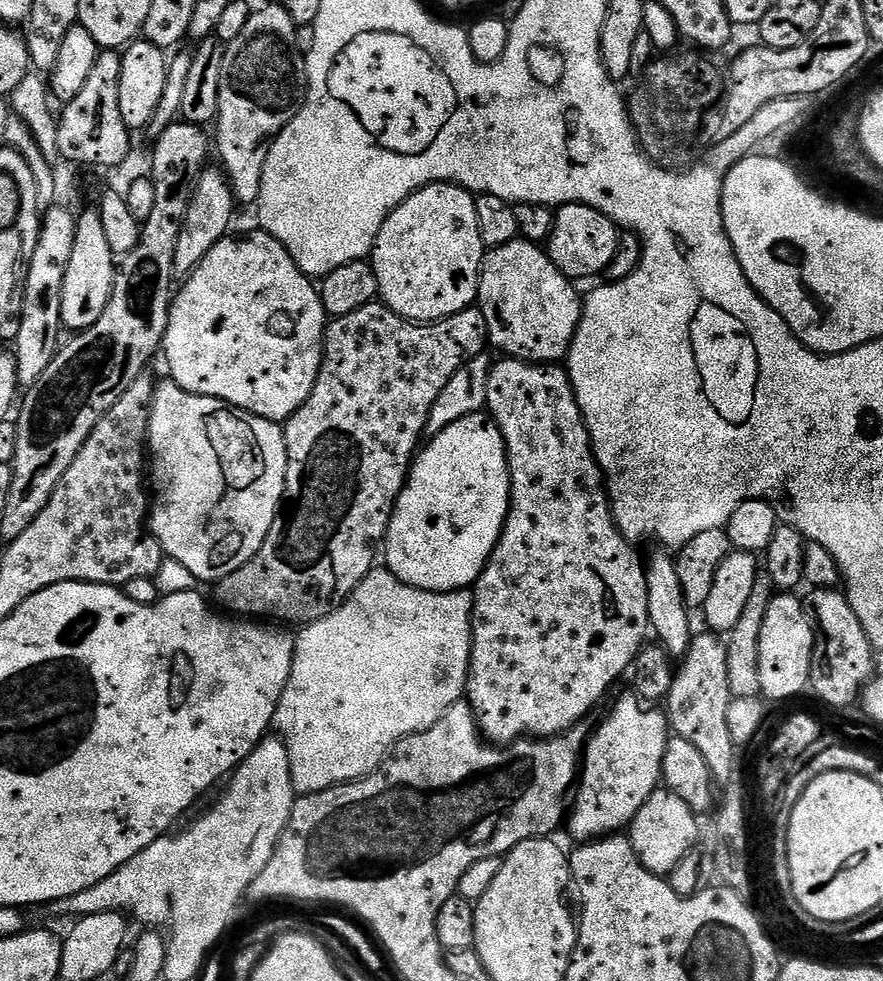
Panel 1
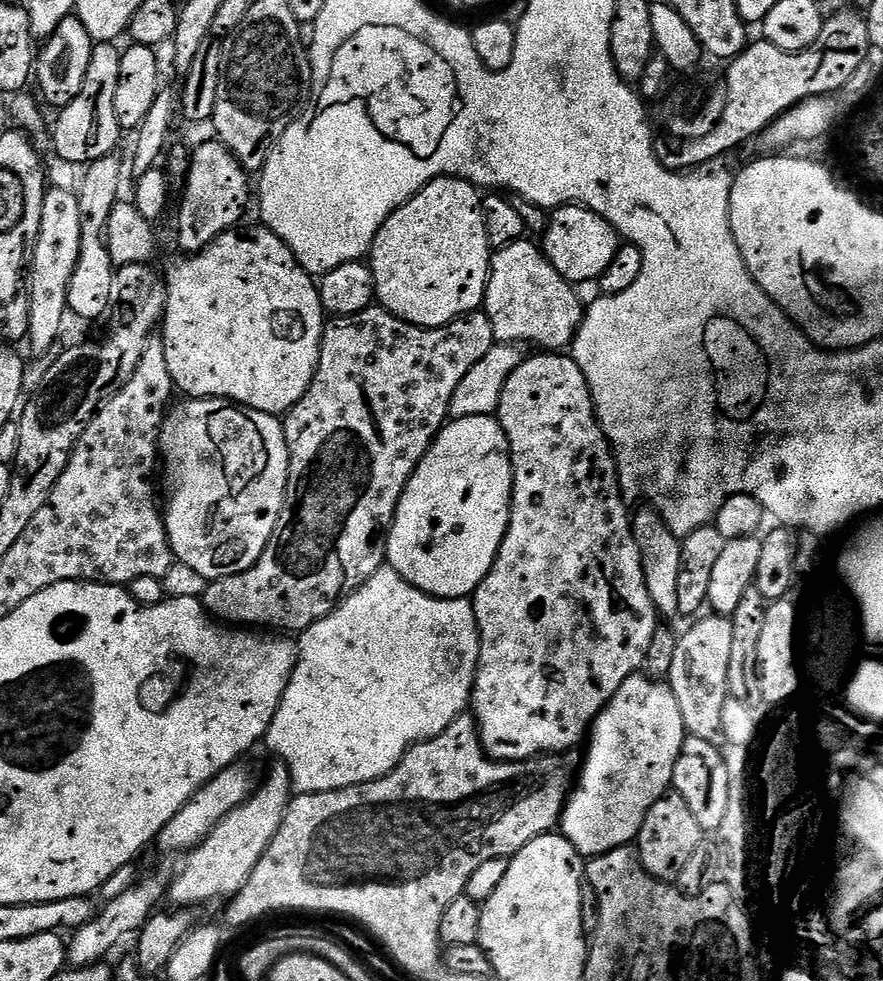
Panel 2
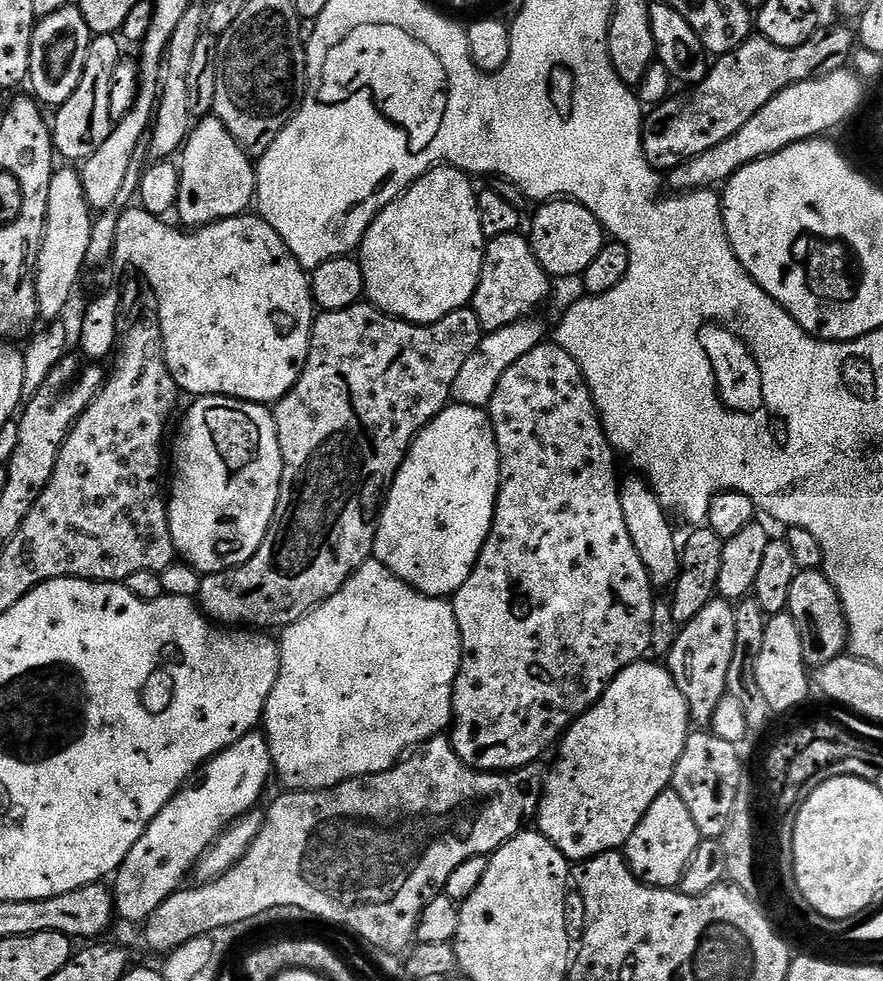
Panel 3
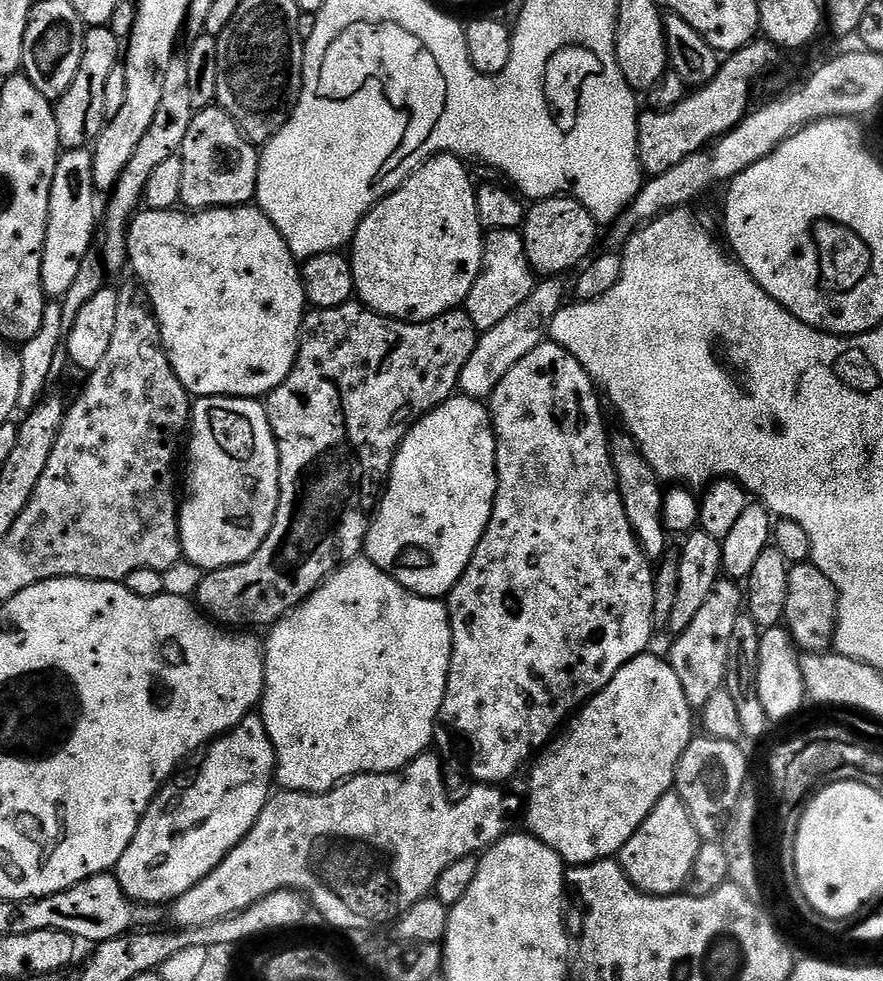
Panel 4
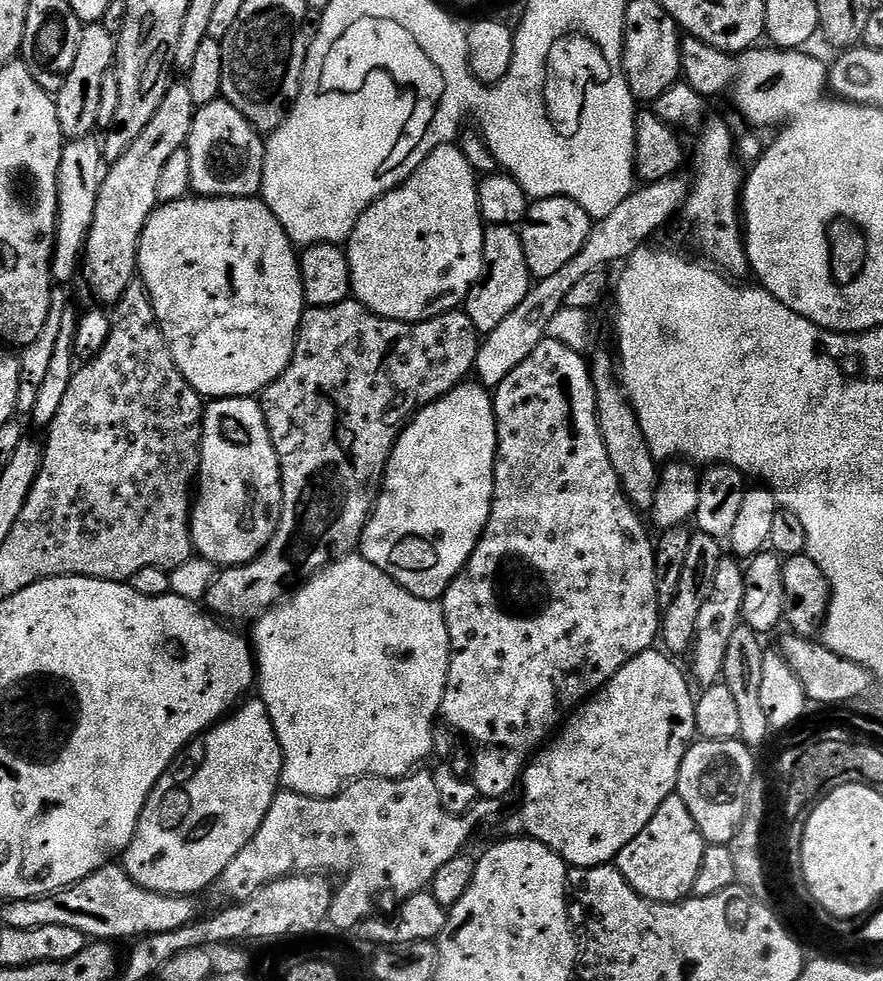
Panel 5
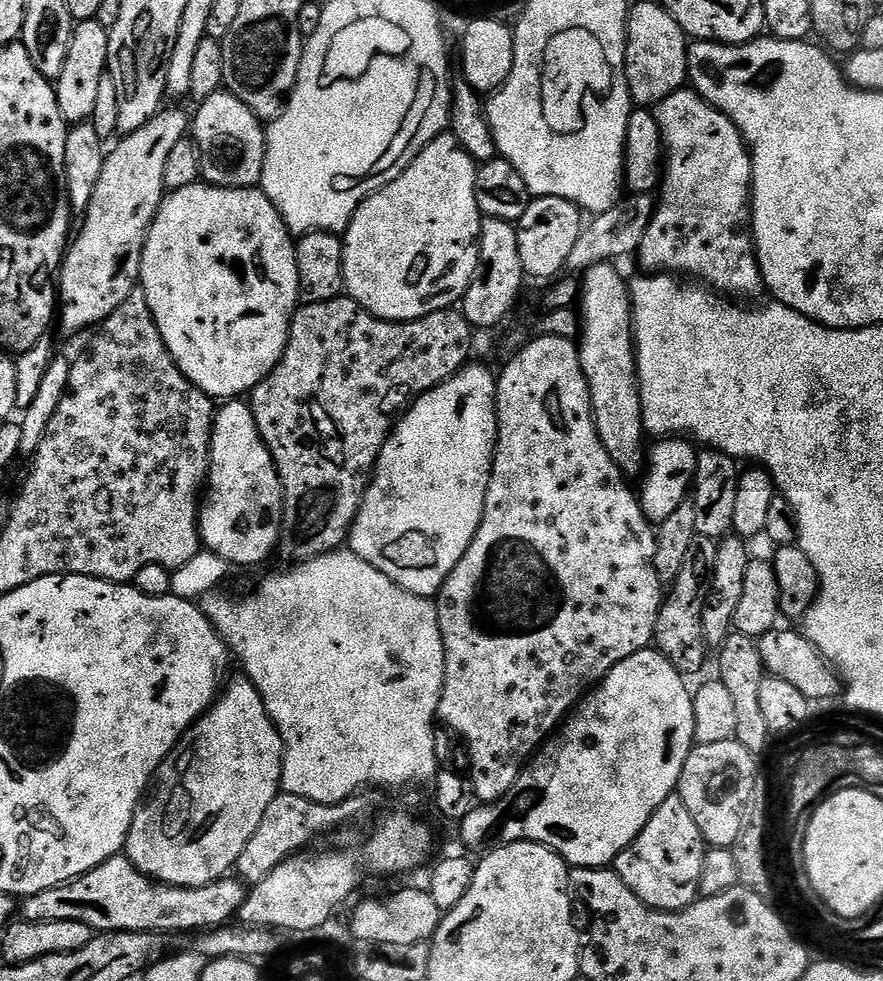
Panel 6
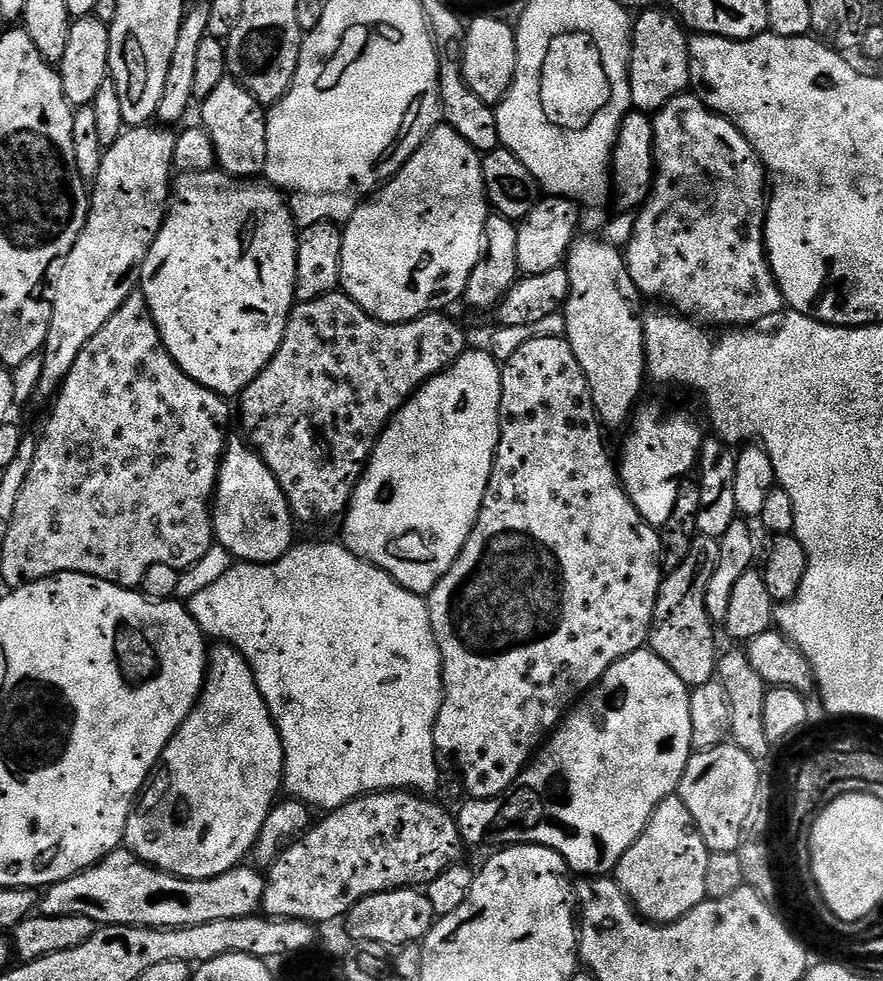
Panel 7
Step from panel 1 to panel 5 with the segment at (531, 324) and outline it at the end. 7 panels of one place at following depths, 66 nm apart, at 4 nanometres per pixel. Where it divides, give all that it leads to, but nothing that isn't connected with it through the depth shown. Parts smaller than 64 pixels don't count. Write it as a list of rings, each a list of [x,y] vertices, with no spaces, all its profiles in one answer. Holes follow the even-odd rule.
[[[494,224],[484,229],[484,269],[476,285],[468,291],[462,305],[470,322],[482,334],[490,333],[506,314],[526,298],[529,288],[534,283],[534,277],[528,273],[526,254],[522,250],[519,231],[510,224]]]

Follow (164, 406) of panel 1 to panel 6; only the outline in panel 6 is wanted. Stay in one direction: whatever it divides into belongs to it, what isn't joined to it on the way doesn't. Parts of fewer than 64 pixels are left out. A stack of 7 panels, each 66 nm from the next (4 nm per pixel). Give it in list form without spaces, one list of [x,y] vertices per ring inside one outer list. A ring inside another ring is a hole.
[[[228,402],[216,413],[212,430],[212,464],[208,467],[208,483],[202,496],[200,510],[200,538],[203,547],[218,554],[229,565],[260,564],[271,552],[277,551],[280,534],[284,530],[284,488],[280,485],[272,462],[272,455],[258,434],[251,407],[244,402]]]

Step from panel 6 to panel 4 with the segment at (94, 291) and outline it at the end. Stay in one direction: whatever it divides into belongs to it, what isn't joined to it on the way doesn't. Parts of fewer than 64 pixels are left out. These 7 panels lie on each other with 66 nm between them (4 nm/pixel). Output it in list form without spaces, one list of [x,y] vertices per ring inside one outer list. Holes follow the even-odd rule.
[[[174,58],[170,62],[170,70],[166,74],[166,82],[162,90],[162,102],[158,102],[158,114],[154,114],[154,122],[150,122],[150,130],[138,142],[138,148],[134,150],[133,158],[126,166],[116,187],[107,197],[108,213],[102,216],[102,251],[104,254],[104,266],[109,273],[120,272],[129,267],[128,262],[128,225],[132,223],[132,217],[141,207],[146,184],[150,174],[166,158],[177,155],[181,151],[186,130],[190,130],[190,122],[194,115],[194,109],[190,102],[190,74],[188,73],[188,61],[184,58]]]

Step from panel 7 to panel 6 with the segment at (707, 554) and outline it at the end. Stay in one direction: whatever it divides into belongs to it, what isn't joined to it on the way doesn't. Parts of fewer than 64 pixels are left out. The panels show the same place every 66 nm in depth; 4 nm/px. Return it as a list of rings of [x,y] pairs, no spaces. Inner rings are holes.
[[[697,536],[686,554],[686,563],[682,565],[682,574],[667,589],[664,603],[660,605],[660,617],[656,623],[654,644],[658,651],[682,674],[696,672],[708,660],[710,645],[704,639],[702,630],[702,610],[712,591],[712,571],[716,557],[717,541]]]

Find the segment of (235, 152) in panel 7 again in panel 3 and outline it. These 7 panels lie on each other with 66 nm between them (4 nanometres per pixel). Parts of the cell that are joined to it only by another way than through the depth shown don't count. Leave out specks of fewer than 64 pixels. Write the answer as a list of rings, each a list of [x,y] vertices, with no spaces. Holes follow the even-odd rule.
[[[215,114],[195,121],[181,149],[181,158],[182,162],[178,164],[179,200],[174,212],[185,229],[195,230],[226,217],[243,215],[253,205],[256,195],[255,165]]]

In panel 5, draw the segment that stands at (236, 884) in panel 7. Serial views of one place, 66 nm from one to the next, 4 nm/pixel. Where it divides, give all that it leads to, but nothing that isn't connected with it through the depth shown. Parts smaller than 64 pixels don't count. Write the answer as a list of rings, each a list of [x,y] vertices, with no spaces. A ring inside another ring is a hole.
[[[109,862],[94,874],[82,878],[78,883],[62,888],[58,892],[49,892],[46,896],[33,896],[30,900],[9,900],[4,907],[4,924],[14,930],[34,930],[38,926],[70,926],[70,930],[78,930],[86,938],[96,942],[117,942],[127,936],[139,938],[150,934],[166,934],[170,930],[178,930],[182,926],[197,919],[195,899],[187,896],[163,896],[157,892],[138,886],[124,873],[119,863]]]

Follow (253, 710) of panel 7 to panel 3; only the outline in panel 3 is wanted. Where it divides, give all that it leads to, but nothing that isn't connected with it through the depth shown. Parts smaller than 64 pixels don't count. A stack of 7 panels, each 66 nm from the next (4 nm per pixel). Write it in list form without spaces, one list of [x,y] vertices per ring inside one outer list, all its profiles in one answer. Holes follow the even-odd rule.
[[[260,730],[238,738],[234,746],[222,750],[215,758],[209,760],[202,769],[202,775],[195,781],[197,784],[185,786],[173,796],[172,801],[156,815],[154,822],[146,826],[142,838],[134,842],[134,850],[130,850],[122,866],[115,872],[110,884],[115,915],[119,919],[121,916],[122,919],[129,920],[136,926],[143,925],[144,921],[150,918],[150,914],[154,914],[154,910],[158,910],[158,906],[166,902],[166,898],[180,891],[182,885],[187,881],[184,879],[187,878],[188,871],[191,868],[193,871],[199,865],[200,859],[216,843],[217,838],[225,830],[231,828],[241,816],[247,816],[257,807],[256,803],[259,802],[260,795],[263,794],[264,787],[268,784],[268,779],[273,779],[273,776],[274,769],[268,738]]]

